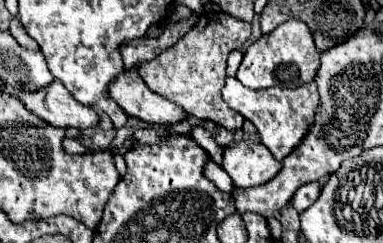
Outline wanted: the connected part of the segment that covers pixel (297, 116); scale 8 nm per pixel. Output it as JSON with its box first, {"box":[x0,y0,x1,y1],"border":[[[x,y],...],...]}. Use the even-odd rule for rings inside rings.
{"box":[223,77,321,161],"border":[[[227,77],[225,87],[223,87],[223,101],[241,113],[245,119],[249,119],[261,137],[261,143],[277,157],[277,161],[283,161],[297,145],[303,141],[305,133],[309,133],[313,125],[313,117],[317,115],[317,105],[321,105],[317,97],[317,85],[301,85],[295,89],[281,89],[281,87],[269,87],[269,89],[247,89],[243,87],[237,77]]]}

